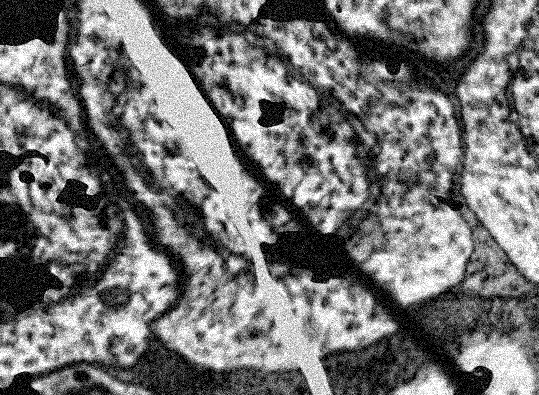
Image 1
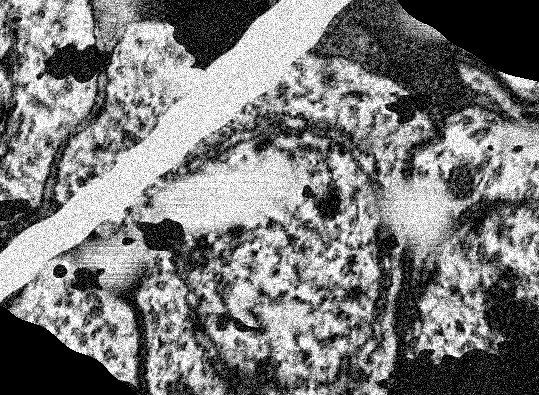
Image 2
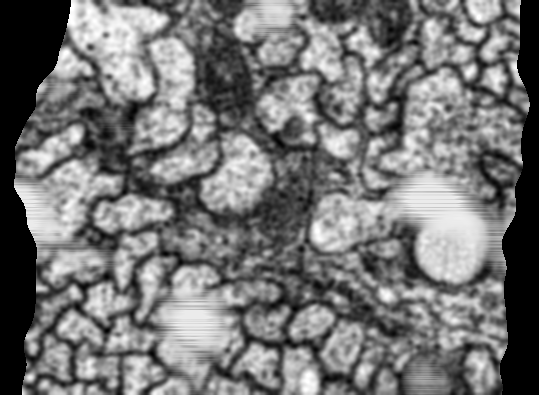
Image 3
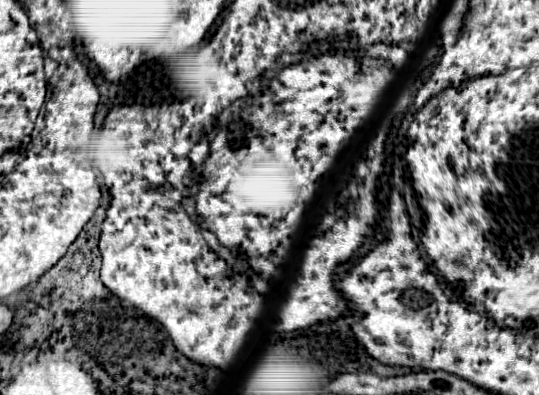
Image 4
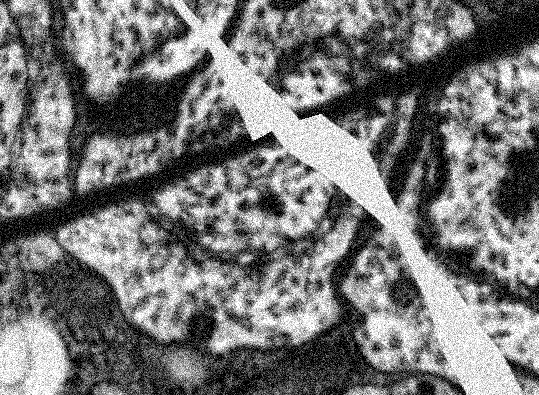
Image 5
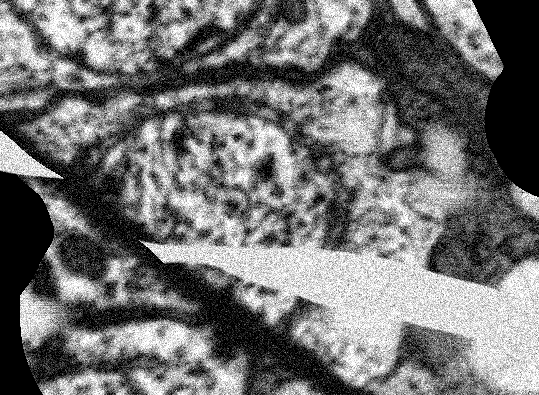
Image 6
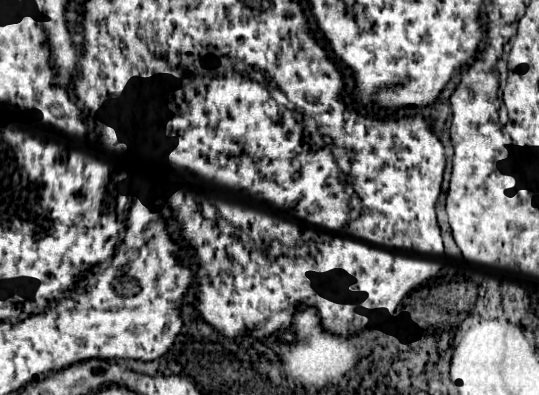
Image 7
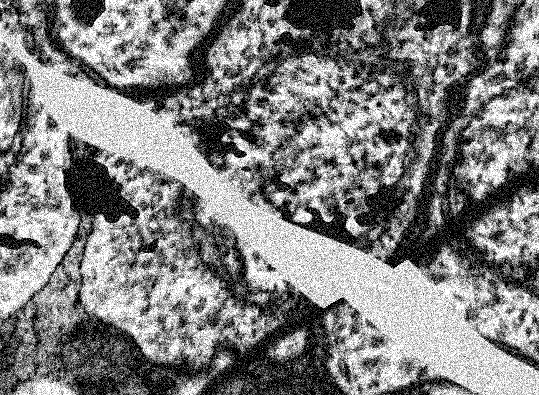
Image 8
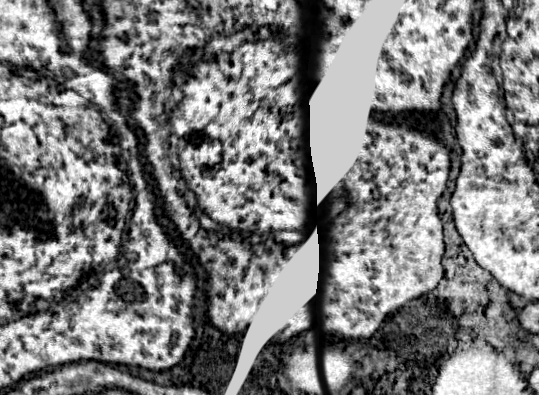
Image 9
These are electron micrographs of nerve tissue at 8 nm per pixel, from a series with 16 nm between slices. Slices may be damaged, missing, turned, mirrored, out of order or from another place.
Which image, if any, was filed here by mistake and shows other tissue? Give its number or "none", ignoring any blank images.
3

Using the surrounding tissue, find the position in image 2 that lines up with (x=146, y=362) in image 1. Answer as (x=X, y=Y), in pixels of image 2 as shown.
(x=454, y=105)

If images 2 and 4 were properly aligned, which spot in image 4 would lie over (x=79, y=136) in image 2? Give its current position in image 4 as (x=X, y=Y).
(x=101, y=168)

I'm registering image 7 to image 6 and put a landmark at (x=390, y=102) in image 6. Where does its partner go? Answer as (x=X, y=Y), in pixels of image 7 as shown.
(x=250, y=336)

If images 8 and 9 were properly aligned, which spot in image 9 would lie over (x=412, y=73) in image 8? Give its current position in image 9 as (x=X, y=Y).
(x=171, y=62)

